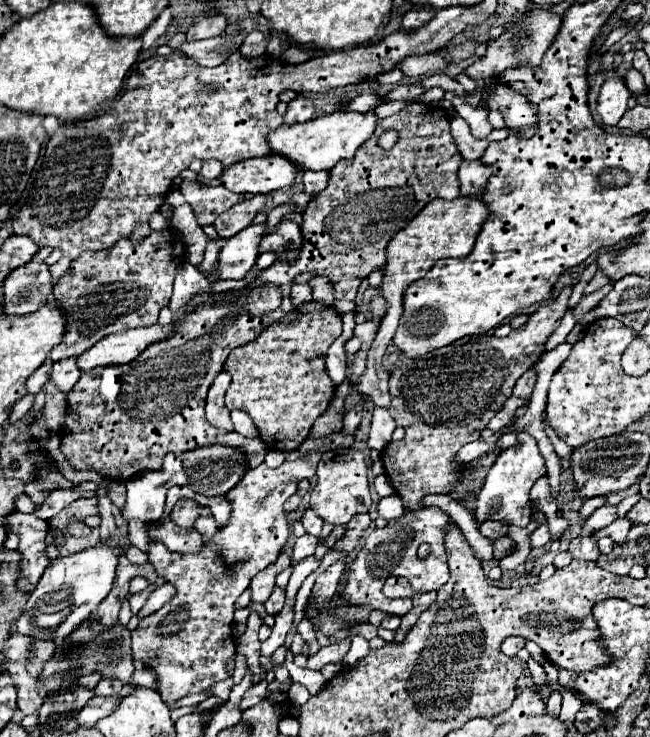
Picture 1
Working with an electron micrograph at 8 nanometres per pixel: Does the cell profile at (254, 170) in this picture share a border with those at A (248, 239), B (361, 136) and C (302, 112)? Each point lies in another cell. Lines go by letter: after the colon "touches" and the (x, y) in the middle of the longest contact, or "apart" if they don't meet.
A: apart
B: touches (287, 158)
C: apart

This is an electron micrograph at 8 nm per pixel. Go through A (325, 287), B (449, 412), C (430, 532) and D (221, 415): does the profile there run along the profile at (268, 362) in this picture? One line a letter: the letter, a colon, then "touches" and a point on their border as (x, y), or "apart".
A: touches (322, 303)
B: apart
C: apart
D: touches (227, 389)

